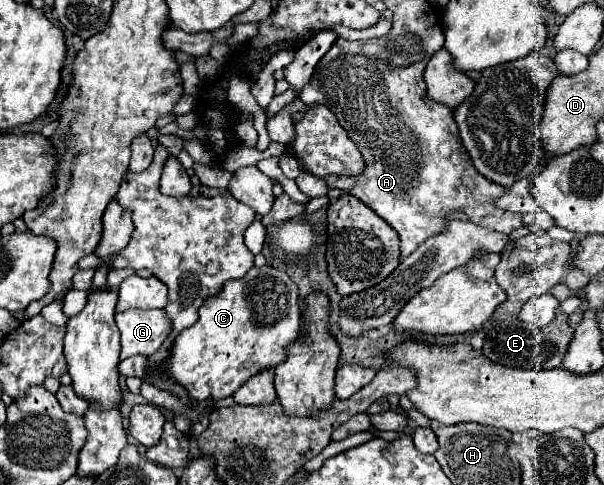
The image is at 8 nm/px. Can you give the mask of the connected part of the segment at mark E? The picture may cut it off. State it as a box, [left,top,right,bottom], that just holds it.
[484,310,574,368]

